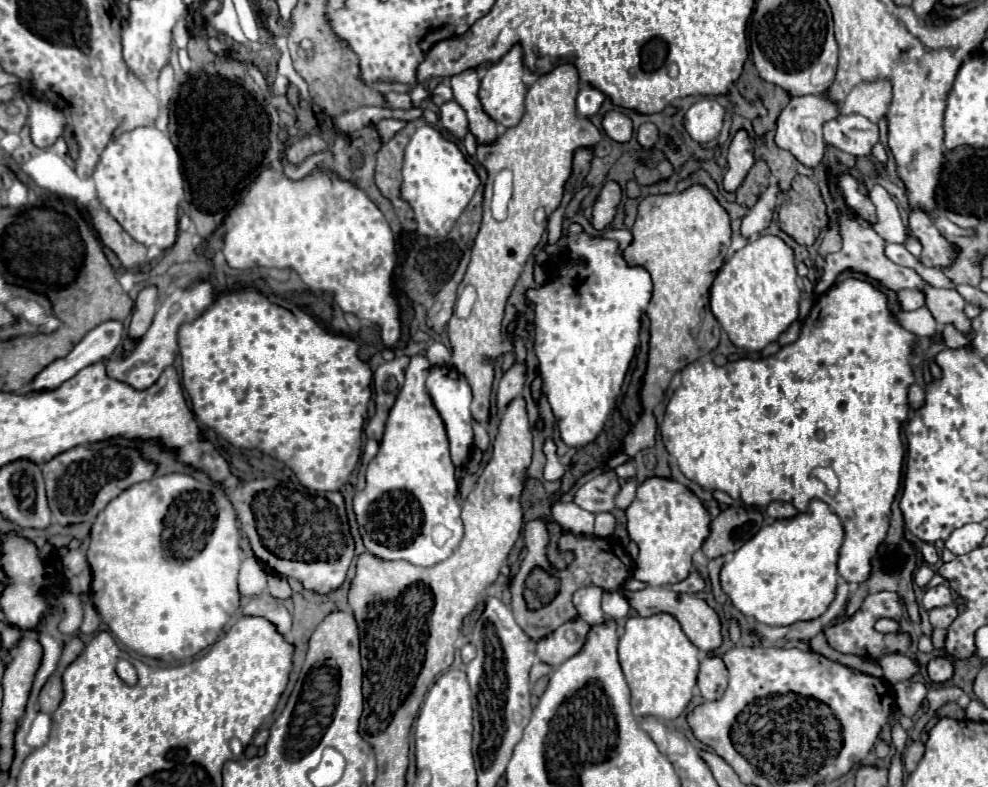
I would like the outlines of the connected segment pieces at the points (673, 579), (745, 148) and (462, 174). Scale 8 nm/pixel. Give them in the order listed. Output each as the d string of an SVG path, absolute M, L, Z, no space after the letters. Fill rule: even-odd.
M649 478L637 488L637 498L627 508L627 530L639 548L635 578L647 586L671 586L691 572L691 556L709 536L709 512L699 498L671 478Z
M737 132L727 152L727 172L723 176L723 190L737 192L751 166L753 166L753 148L749 144L747 132Z
M433 126L417 128L405 150L401 196L411 204L417 220L417 230L421 230L421 234L449 234L453 222L465 210L477 186L479 176L465 160L455 142L445 140L441 132L437 132Z

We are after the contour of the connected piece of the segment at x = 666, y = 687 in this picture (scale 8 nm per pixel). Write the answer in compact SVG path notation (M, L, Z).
M661 612L649 618L629 618L625 632L619 638L619 662L631 690L635 716L673 720L687 708L693 686L697 684L699 650L685 636L675 616Z

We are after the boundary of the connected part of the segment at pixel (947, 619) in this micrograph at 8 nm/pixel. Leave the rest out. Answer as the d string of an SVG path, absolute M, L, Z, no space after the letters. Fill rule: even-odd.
M943 606L943 608L933 608L929 610L929 620L935 628L949 628L949 624L957 618L957 608L951 606Z

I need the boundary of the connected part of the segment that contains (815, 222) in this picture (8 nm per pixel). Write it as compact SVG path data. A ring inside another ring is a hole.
M797 176L787 192L787 202L783 202L779 210L781 230L799 244L811 246L827 224L827 206L819 186L807 176Z

